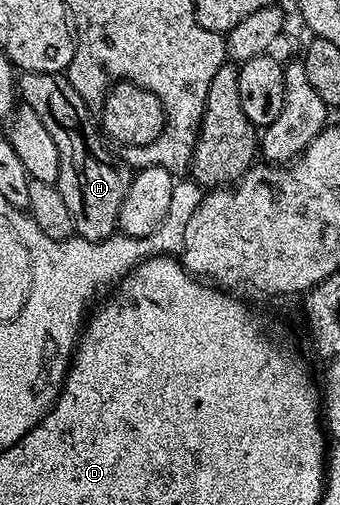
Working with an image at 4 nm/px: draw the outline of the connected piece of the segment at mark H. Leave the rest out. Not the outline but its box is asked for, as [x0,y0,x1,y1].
[16,71,134,243]

